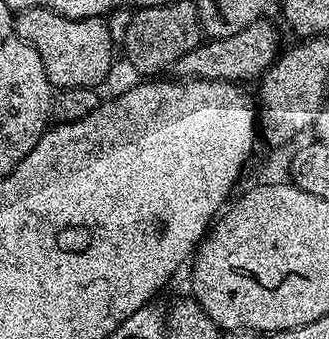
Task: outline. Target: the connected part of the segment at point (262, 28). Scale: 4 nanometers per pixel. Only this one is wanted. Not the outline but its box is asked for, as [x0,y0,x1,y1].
[173,17,279,81]

